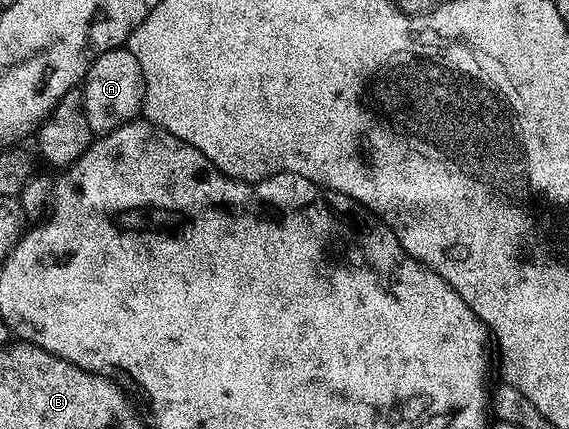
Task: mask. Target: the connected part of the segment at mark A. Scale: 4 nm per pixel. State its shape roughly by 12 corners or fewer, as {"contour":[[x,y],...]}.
{"contour":[[128,47],[85,70],[83,107],[94,135],[142,116],[145,80]]}

